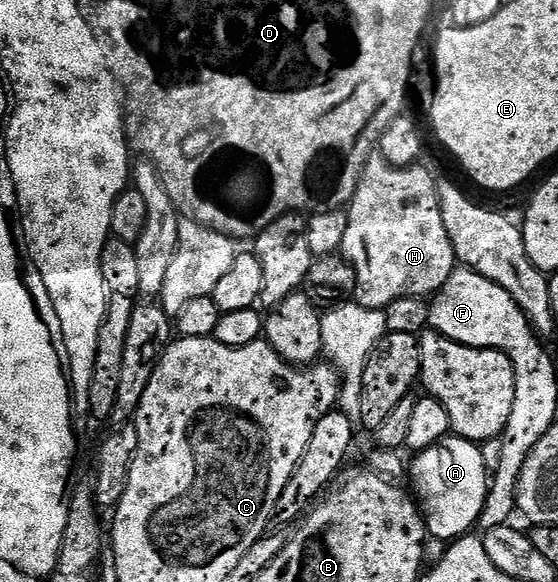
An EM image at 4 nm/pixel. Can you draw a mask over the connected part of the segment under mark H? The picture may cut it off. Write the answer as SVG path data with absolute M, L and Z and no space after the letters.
M381 158L369 159L360 185L346 211L346 238L342 255L356 271L355 303L363 308L386 309L390 302L407 296L432 298L458 267L455 248L446 232L436 193L437 181L421 166L394 168Z

